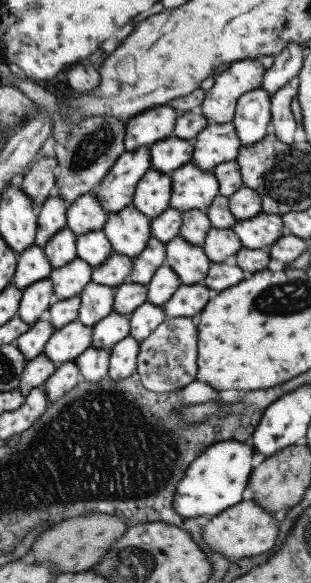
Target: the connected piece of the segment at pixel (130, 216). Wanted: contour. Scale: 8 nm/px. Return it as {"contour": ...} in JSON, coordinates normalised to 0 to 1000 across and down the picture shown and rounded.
{"contour":[[[421,350],[341,369],[325,395],[360,432],[389,434],[421,446],[453,434],[486,408],[482,374]]]}

